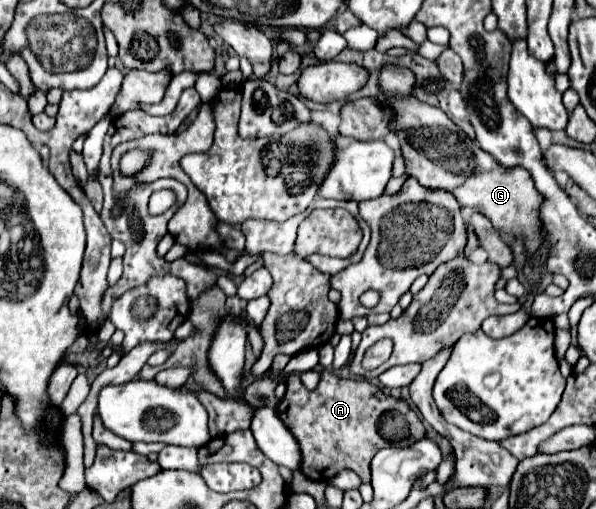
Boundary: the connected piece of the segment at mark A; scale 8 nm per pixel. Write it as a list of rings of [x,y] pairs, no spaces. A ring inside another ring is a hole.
[[[328,370],[320,372],[320,382],[314,390],[308,390],[298,374],[290,374],[286,378],[286,394],[278,402],[278,412],[300,444],[302,474],[314,482],[330,480],[342,470],[354,470],[364,484],[370,484],[370,462],[378,450],[388,446],[406,448],[426,438],[422,420],[404,398],[384,394],[366,380],[342,380]],[[396,418],[404,422],[396,424]]]

